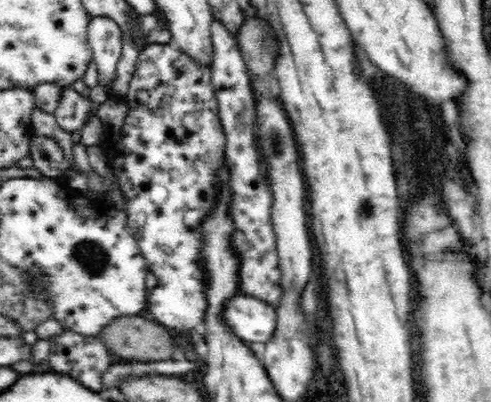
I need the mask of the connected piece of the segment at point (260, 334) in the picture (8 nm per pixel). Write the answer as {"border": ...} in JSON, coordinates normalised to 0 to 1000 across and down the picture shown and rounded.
{"border":[[[483,731],[458,754],[452,796],[487,841],[507,851],[546,851],[558,831],[564,774],[540,749]]]}

